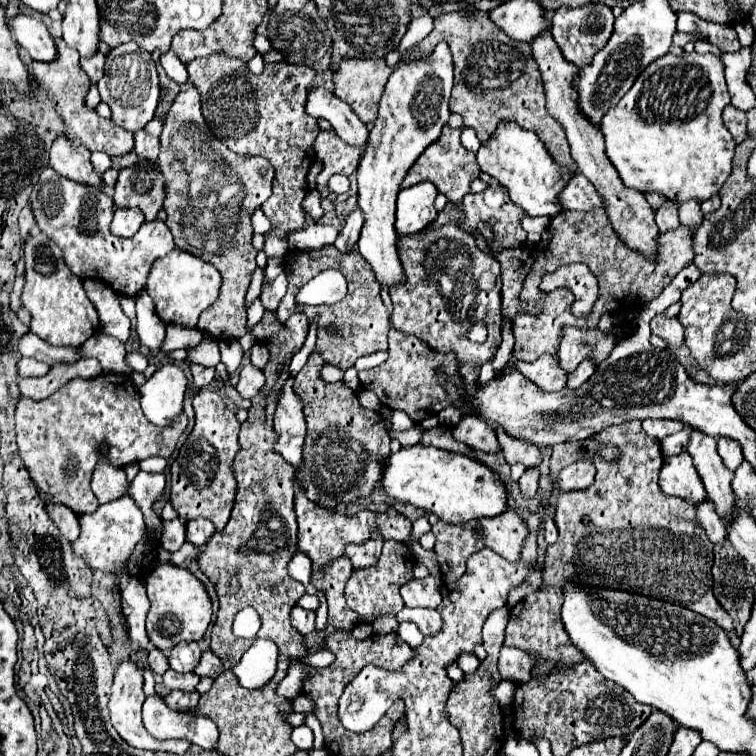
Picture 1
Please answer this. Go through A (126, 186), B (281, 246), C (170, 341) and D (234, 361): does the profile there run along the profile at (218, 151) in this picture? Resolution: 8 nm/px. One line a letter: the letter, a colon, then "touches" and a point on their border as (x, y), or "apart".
A: touches (164, 182)
B: touches (229, 147)
C: touches (203, 331)
D: touches (228, 339)

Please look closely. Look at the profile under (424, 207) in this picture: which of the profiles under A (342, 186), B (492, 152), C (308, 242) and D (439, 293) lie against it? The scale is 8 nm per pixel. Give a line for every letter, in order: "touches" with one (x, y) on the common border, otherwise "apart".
A: apart
B: apart
C: apart
D: touches (415, 233)

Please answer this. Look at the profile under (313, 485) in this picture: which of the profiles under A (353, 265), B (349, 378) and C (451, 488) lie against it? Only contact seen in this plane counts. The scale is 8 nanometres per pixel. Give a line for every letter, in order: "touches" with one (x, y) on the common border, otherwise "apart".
A: touches (320, 355)
B: touches (348, 387)
C: touches (382, 469)

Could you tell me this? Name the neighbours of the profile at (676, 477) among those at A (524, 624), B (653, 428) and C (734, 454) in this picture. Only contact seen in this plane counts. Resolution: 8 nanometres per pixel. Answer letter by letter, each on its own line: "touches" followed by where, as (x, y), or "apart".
A: touches (666, 493)
B: apart
C: apart

